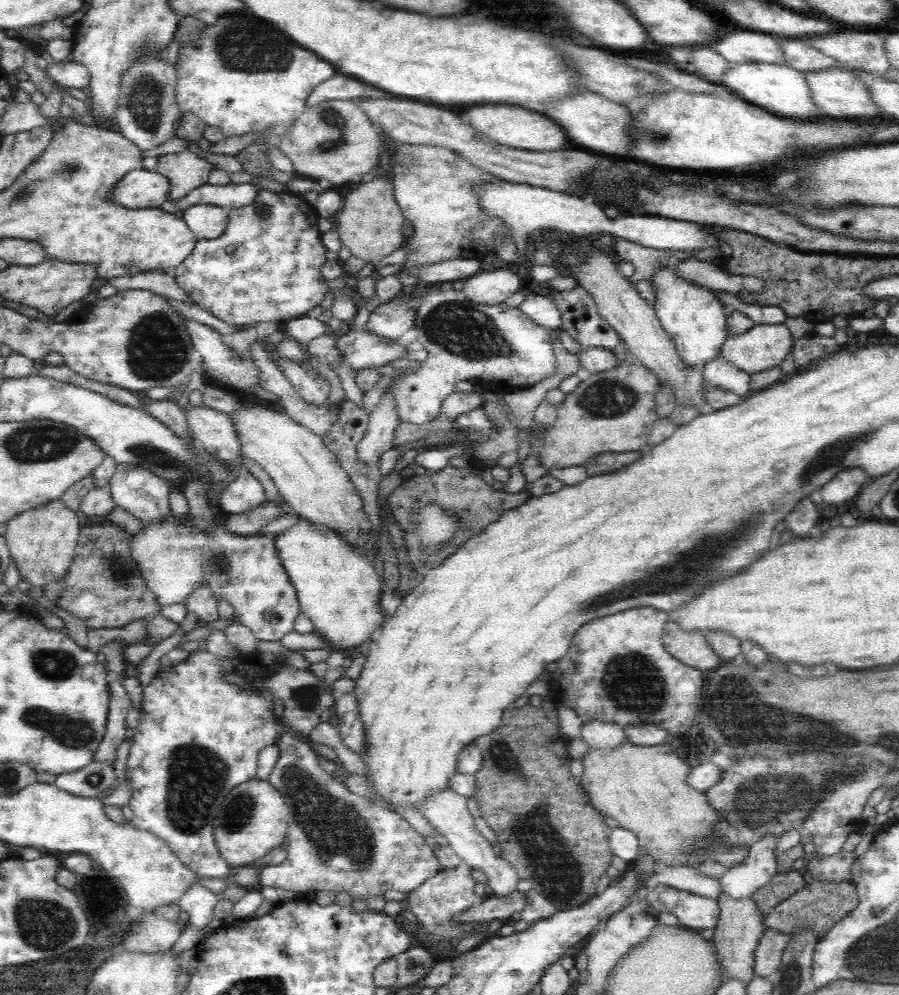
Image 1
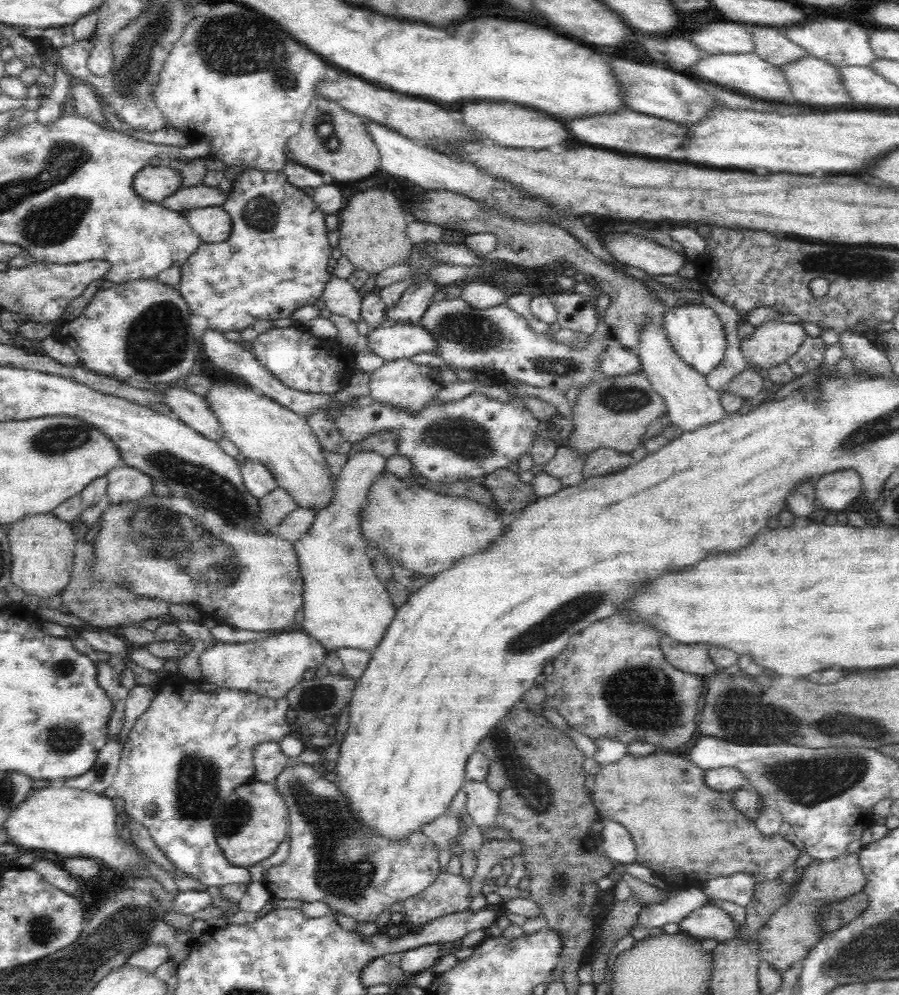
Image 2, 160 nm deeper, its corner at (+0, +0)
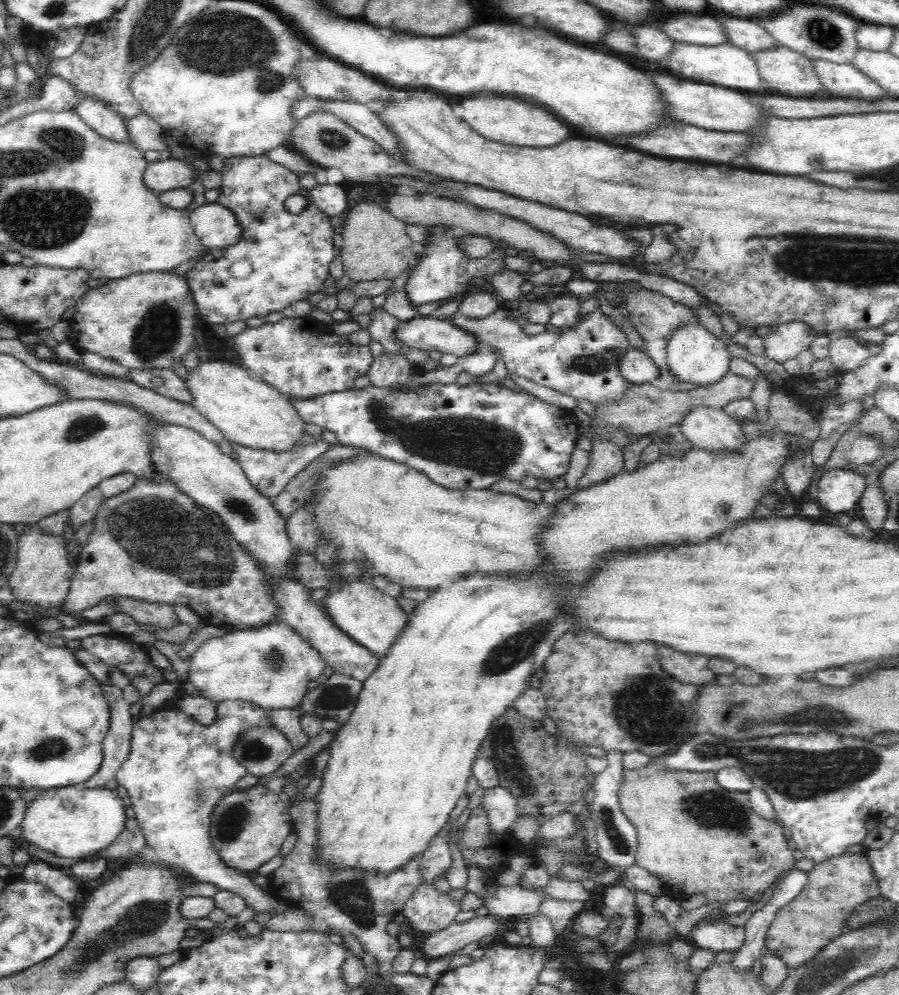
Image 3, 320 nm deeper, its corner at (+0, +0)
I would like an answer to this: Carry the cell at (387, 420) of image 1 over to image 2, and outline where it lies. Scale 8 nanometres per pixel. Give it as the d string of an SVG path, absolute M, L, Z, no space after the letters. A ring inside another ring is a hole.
M361 452L347 458L346 464L334 484L334 496L324 509L320 509L308 534L297 540L295 546L304 581L304 618L299 628L314 637L324 648L353 648L372 653L387 633L396 616L397 608L392 603L384 586L372 569L372 559L366 553L366 543L360 535L360 514L376 474L384 470L386 459L376 453Z

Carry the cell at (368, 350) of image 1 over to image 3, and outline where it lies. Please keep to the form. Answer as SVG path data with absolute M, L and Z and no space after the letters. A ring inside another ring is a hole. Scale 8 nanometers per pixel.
M418 316L400 322L397 339L405 346L416 346L422 350L440 350L443 354L465 357L480 351L475 334L458 328L451 320L440 320L430 316Z

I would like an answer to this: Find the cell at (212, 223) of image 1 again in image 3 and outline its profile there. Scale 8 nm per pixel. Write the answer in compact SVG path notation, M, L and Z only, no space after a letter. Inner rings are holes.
M206 202L189 211L189 221L205 252L228 249L242 239L243 231L236 215L218 202Z

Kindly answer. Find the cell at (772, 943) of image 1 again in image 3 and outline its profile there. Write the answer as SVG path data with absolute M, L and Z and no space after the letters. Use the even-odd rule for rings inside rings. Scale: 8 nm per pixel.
M865 853L841 856L818 863L807 872L804 890L780 909L769 926L765 948L784 959L789 968L798 968L812 960L835 938L848 932L847 920L866 901L882 898L880 887Z

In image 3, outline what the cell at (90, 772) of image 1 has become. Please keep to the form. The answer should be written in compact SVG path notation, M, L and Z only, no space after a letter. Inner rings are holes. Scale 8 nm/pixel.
M98 680L98 685L102 687L102 693L110 706L111 722L102 744L104 760L98 773L81 786L85 789L103 788L106 782L114 779L128 760L132 748L134 720L130 714L131 705L124 700L122 689L112 685L110 681Z

